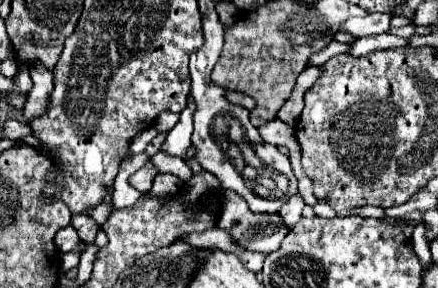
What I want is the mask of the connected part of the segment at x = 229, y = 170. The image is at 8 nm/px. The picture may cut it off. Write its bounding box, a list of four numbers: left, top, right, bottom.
[189,35,297,213]

